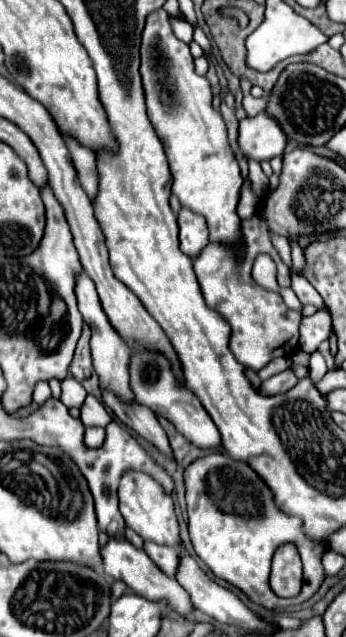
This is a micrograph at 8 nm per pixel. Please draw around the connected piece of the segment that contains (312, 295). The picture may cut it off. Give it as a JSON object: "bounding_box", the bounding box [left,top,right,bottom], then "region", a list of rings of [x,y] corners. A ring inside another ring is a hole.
{"bounding_box":[291,274,323,308],"region":[[[293,274],[291,288],[295,290],[295,294],[297,294],[297,298],[301,300],[301,304],[313,304],[315,308],[319,308],[319,306],[323,304],[321,296],[319,296],[317,290],[307,282],[305,276],[301,276],[301,274]]]}

